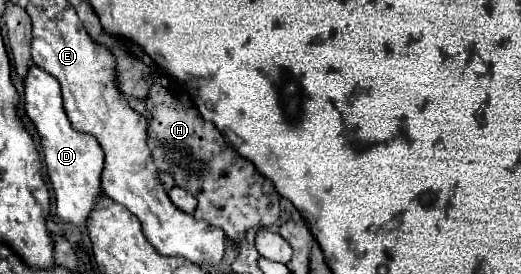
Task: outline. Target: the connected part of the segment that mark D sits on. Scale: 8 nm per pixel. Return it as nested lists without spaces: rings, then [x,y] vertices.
[[[32,64],[24,82],[24,112],[36,124],[44,156],[44,170],[56,196],[56,214],[64,222],[84,226],[94,200],[100,198],[100,174],[104,168],[104,152],[94,136],[76,132],[64,112],[58,80]]]

